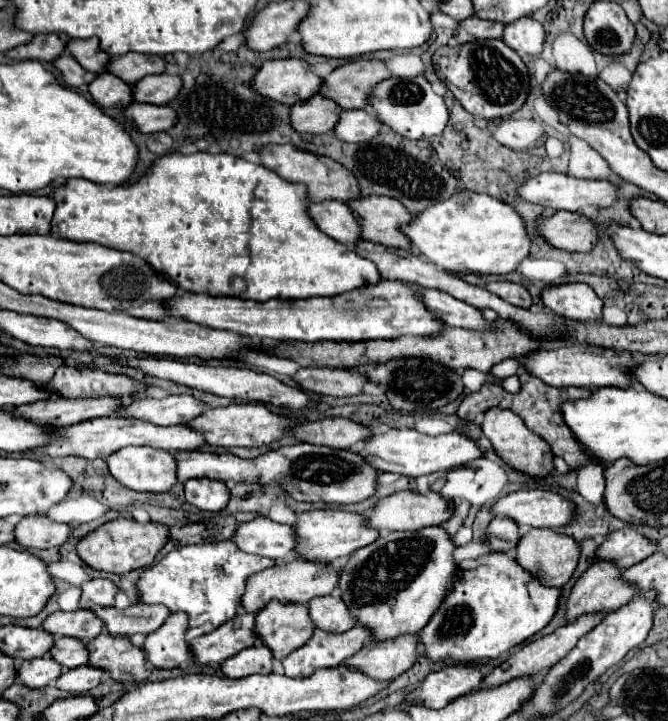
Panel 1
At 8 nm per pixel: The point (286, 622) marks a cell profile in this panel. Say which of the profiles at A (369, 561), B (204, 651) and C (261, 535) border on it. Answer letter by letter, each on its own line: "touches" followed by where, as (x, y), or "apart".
A: apart
B: touches (254, 628)
C: apart

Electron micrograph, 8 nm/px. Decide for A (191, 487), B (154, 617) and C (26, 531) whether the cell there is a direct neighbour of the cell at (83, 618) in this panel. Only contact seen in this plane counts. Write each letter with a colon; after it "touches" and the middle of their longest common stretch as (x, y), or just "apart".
A: apart
B: touches (98, 618)
C: apart

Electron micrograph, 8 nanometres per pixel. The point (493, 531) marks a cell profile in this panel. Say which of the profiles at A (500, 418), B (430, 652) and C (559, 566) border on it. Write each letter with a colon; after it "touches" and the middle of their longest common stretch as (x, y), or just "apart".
A: apart
B: touches (501, 552)
C: touches (515, 546)

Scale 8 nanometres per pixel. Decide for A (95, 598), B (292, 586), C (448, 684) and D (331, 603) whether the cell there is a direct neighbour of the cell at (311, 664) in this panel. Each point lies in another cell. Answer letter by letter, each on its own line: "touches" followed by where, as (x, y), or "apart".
A: apart
B: apart
C: apart
D: touches (335, 632)

